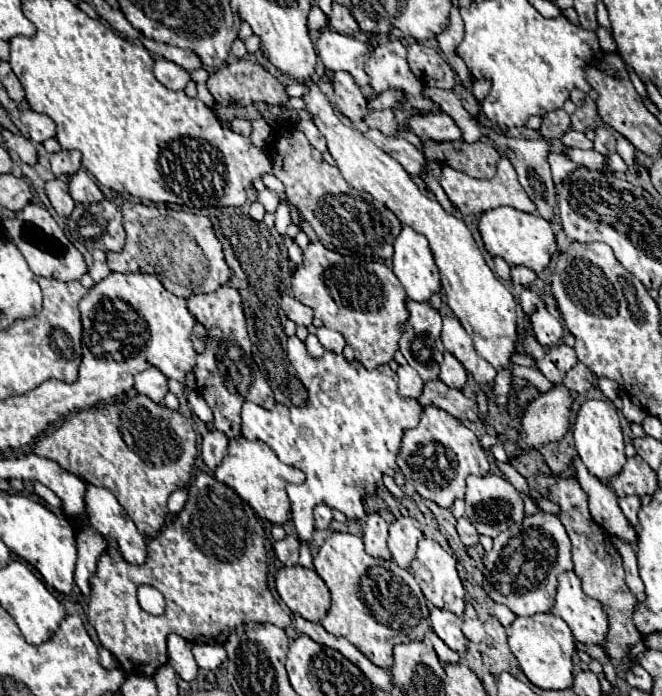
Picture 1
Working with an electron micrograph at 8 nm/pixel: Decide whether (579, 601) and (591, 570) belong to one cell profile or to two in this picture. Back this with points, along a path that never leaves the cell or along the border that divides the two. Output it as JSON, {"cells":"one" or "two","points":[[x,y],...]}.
{"cells":"two","points":[[573,570],[580,577],[580,581],[582,581],[584,593],[588,597],[593,597],[600,601],[608,616],[609,631],[605,644]]}

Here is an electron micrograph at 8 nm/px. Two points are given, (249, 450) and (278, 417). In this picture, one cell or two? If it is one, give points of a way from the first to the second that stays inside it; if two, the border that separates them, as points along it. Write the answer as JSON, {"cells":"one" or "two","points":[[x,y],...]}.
{"cells":"two","points":[[241,436],[248,439],[248,441],[263,441],[265,444],[268,444],[268,447],[278,456],[280,461],[297,467],[303,472]]}

